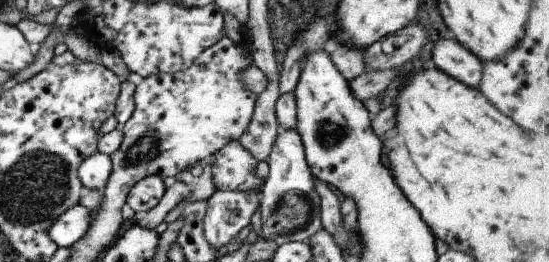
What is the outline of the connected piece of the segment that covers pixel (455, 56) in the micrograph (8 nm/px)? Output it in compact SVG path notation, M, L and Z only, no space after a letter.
M438 38L431 48L431 58L434 66L447 76L463 82L465 86L478 88L482 62L457 40Z

